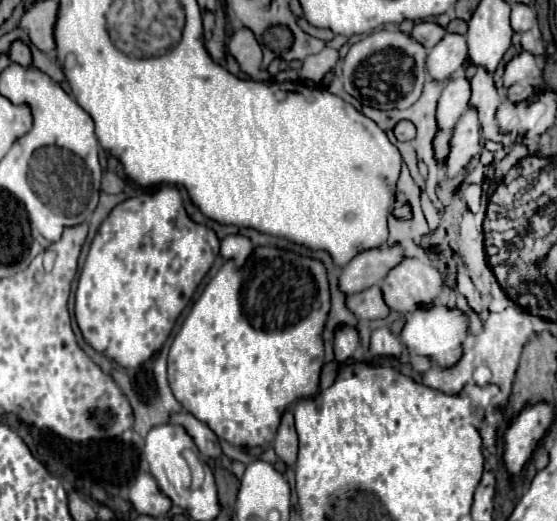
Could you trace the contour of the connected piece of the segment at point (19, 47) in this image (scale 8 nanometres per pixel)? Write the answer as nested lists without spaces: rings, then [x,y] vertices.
[[[15,41],[11,45],[11,61],[19,63],[19,65],[31,65],[31,51],[27,45],[23,45],[21,41]]]

